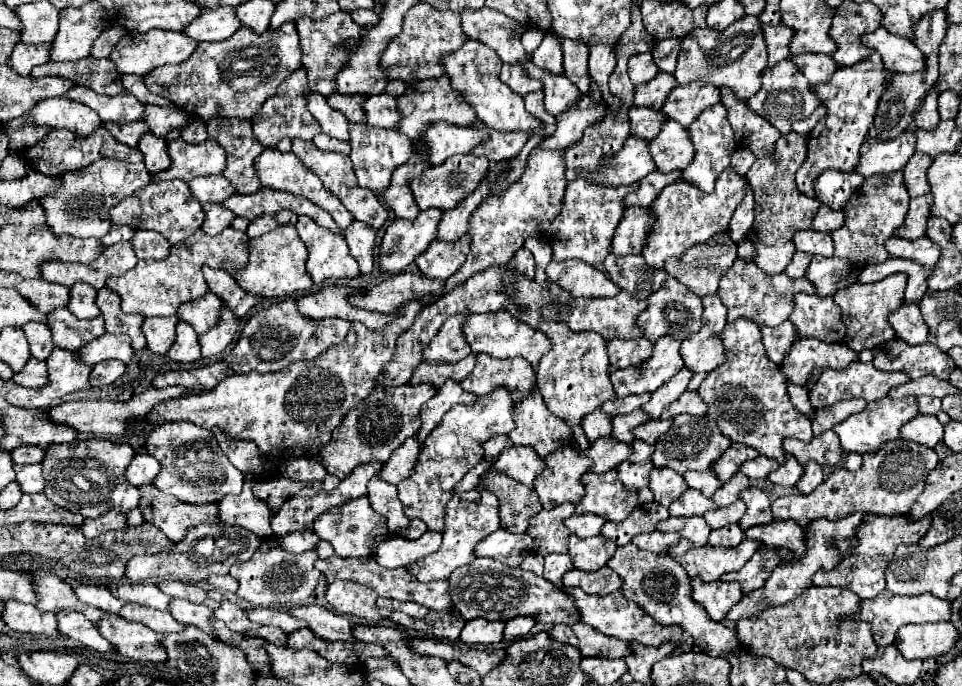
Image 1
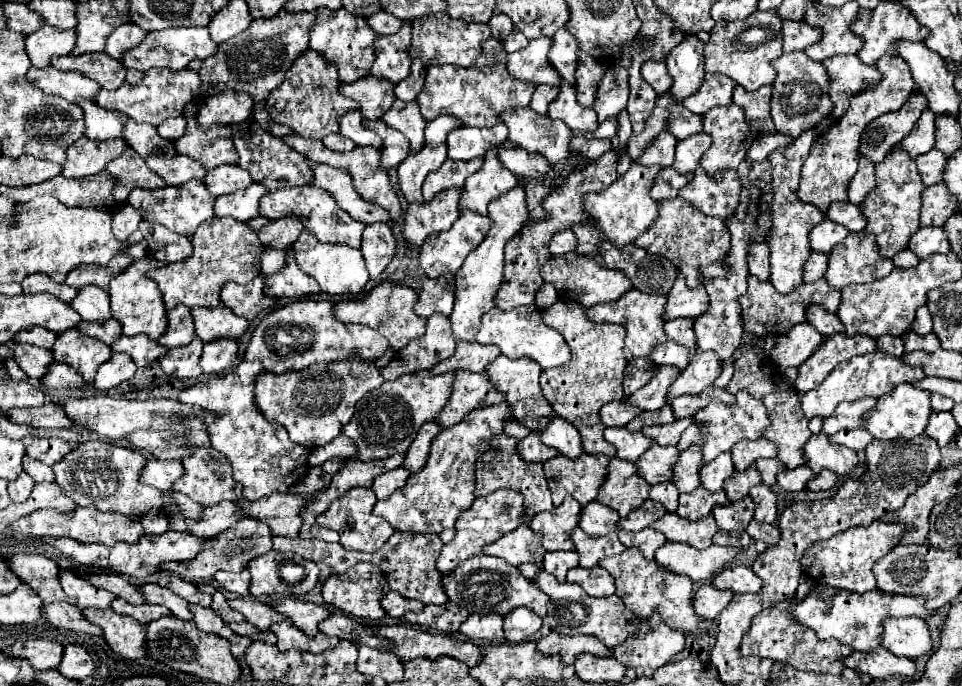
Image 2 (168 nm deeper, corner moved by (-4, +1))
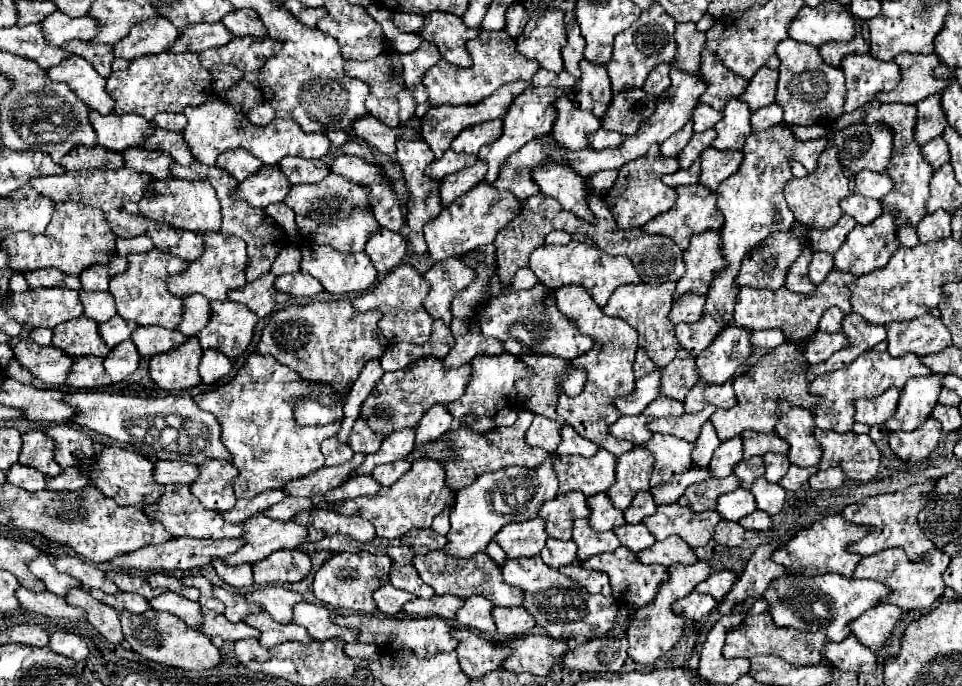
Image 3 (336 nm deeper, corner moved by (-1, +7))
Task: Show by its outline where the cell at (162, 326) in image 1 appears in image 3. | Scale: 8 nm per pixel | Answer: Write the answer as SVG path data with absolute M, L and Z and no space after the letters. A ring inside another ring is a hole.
M192 294L192 296L184 298L184 306L186 306L184 320L178 326L178 330L184 336L196 336L208 324L208 320L212 318L210 302L208 302L208 298L204 298L200 294Z

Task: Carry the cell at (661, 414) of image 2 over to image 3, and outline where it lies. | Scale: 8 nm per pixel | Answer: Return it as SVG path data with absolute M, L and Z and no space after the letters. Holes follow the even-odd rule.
M660 396L656 398L646 410L644 416L652 416L652 418L662 418L662 416L682 416L684 414L684 404L678 400L672 400L668 396Z

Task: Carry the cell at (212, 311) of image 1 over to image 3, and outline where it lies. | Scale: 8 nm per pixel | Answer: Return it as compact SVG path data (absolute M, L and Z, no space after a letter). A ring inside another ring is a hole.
M212 302L212 318L208 326L198 332L198 340L202 350L218 350L226 354L230 360L236 360L246 352L252 342L254 328L260 318L254 312L248 312L244 304L236 302Z

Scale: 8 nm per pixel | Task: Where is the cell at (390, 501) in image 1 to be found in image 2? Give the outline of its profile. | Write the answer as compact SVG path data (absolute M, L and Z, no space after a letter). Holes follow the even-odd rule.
M395 468L395 470L389 470L389 472L383 472L379 474L379 478L375 478L371 490L375 492L377 500L385 500L389 498L395 490L403 488L405 482L409 478L409 472L403 470L403 468Z

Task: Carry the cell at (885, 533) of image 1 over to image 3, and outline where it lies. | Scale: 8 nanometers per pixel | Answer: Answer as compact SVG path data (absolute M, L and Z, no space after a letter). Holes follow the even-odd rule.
M828 514L828 516L820 518L820 520L816 520L812 526L798 530L796 536L790 542L780 546L772 554L772 560L782 564L788 574L816 576L816 574L826 574L826 572L838 572L838 574L850 578L854 574L856 564L860 562L860 556L850 554L846 550L846 546L860 540L862 536L866 536L866 528L850 524L840 514Z

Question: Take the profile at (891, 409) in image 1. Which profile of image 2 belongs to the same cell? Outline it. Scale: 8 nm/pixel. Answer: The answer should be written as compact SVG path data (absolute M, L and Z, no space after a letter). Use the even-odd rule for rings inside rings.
M899 384L891 394L877 398L875 410L871 410L871 414L867 414L867 418L863 418L861 428L871 432L871 436L879 438L879 440L897 440L897 438L911 440L911 438L923 434L929 414L931 414L929 392L915 390L911 384Z

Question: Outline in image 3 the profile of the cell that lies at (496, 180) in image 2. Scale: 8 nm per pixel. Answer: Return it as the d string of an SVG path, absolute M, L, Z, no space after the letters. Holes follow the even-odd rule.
M528 88L524 90L510 106L508 114L504 116L504 132L502 136L492 142L492 144L486 144L484 148L480 148L478 152L478 158L484 160L488 164L488 174L486 174L486 182L494 182L498 178L498 172L500 172L500 166L504 164L506 156L520 150L528 140L532 138L538 138L542 134L550 134L552 132L552 124L556 120L556 108L554 108L554 100L556 96L572 96L574 88L570 90L560 90L560 88Z

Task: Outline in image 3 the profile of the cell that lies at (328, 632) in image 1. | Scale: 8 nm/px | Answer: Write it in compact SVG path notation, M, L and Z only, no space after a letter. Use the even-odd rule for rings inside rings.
M266 586L266 588L250 590L244 596L246 596L248 602L260 604L272 616L272 620L276 620L280 624L290 624L294 604L304 600L302 594L286 590L282 586Z

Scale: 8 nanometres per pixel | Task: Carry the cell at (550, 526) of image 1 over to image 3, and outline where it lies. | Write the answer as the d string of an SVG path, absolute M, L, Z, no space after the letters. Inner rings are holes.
M580 492L560 494L558 498L544 502L538 512L540 518L546 520L546 532L550 538L572 540L572 524L576 518L588 518L590 508L586 504L586 496Z

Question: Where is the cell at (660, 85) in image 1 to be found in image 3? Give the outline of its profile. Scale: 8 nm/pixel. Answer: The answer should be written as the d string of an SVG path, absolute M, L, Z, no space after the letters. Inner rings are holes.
M694 22L688 24L676 24L676 42L678 52L674 58L674 64L684 72L698 72L700 68L700 52L706 44L706 34L696 28Z

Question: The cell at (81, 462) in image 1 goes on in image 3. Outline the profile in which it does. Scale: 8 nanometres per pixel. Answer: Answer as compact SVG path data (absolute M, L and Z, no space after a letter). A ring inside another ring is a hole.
M110 446L102 454L98 454L96 466L80 468L80 470L84 474L88 474L92 486L98 486L104 496L114 498L116 504L120 504L120 506L134 506L134 508L144 510L148 504L158 502L160 496L164 494L164 486L156 484L156 480L154 480L154 464L148 458L144 458L142 454L132 452L132 450Z

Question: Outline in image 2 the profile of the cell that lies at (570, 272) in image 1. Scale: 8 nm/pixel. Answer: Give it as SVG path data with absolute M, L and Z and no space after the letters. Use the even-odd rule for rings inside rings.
M567 252L563 256L551 256L547 260L547 264L541 268L541 276L545 282L555 286L561 300L579 302L583 306L593 306L599 302L613 302L613 300L621 298L621 294L625 294L633 288L631 282L621 272L599 266L593 258L579 256L575 252Z

